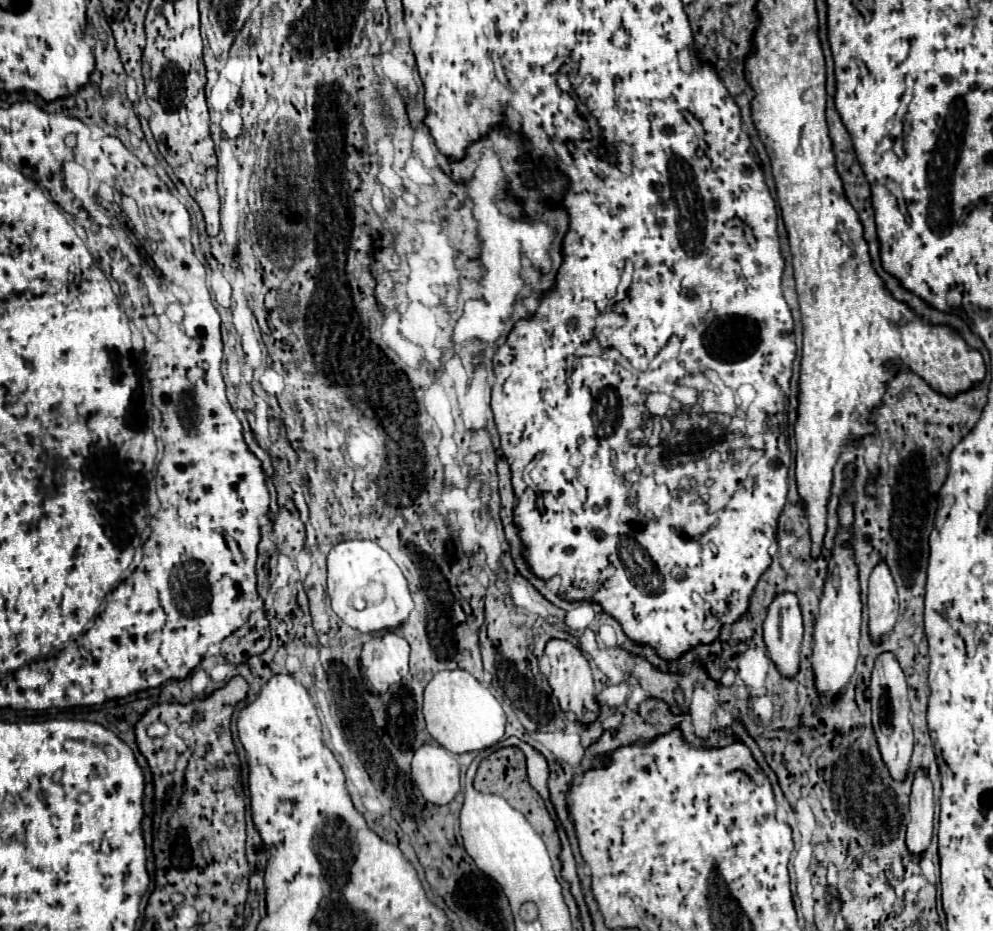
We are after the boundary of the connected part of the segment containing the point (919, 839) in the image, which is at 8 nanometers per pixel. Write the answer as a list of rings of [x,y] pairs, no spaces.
[[[919,770],[915,776],[915,782],[913,782],[911,806],[909,806],[911,820],[907,824],[907,838],[905,838],[905,844],[915,858],[919,858],[931,844],[934,829],[934,808],[931,780],[927,778],[925,770]]]

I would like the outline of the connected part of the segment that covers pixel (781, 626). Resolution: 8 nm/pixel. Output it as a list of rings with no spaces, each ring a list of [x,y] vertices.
[[[785,592],[771,602],[763,630],[767,652],[775,668],[785,678],[797,676],[801,660],[803,622],[795,594]]]

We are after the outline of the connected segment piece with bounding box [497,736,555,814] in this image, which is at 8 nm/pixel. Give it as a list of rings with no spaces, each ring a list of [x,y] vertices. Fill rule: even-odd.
[[[511,736],[511,738],[507,738],[507,740],[503,740],[503,742],[497,744],[497,748],[501,748],[501,746],[517,746],[517,748],[521,748],[521,752],[523,752],[525,758],[527,758],[529,784],[539,792],[539,796],[547,802],[547,806],[549,806],[549,810],[551,810],[551,814],[553,814],[555,810],[553,810],[553,806],[551,806],[551,802],[549,802],[549,788],[547,788],[549,764],[547,764],[545,756],[543,756],[539,750],[535,750],[533,746],[529,746],[527,742],[515,738],[515,736]]]

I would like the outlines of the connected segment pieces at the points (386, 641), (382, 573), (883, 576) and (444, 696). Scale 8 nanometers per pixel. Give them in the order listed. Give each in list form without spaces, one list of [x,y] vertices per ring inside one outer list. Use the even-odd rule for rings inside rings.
[[[395,632],[373,636],[361,652],[361,672],[373,694],[383,694],[409,670],[409,644]]]
[[[347,540],[337,544],[327,556],[327,586],[333,612],[351,628],[363,634],[375,634],[381,630],[401,628],[411,610],[413,598],[409,594],[407,580],[393,558],[375,542]]]
[[[885,562],[875,566],[869,578],[869,636],[873,644],[879,644],[897,622],[899,598],[893,576]]]
[[[465,670],[437,672],[425,688],[423,716],[429,734],[449,752],[477,752],[497,744],[505,732],[505,712],[497,698]]]

